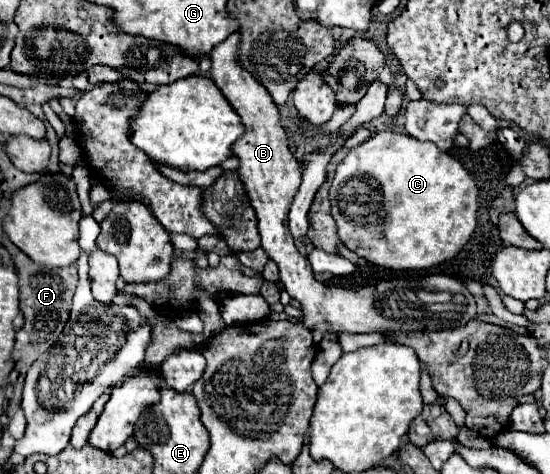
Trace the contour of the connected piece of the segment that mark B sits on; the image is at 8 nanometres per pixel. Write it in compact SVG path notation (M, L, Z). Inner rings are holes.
M232 34L212 50L212 80L222 90L234 112L240 116L244 134L234 142L232 152L238 158L238 176L244 184L246 196L256 212L262 248L280 266L280 280L286 292L300 302L302 322L312 332L314 344L320 344L322 336L332 330L338 332L414 332L414 330L452 330L464 326L476 316L476 302L468 288L450 276L430 274L422 278L398 278L384 280L376 286L362 290L346 290L338 286L324 286L312 274L310 262L302 256L288 228L288 210L292 198L300 186L300 164L288 150L286 130L280 124L280 110L272 102L272 96L258 84L250 72L242 70L236 60L240 34Z

